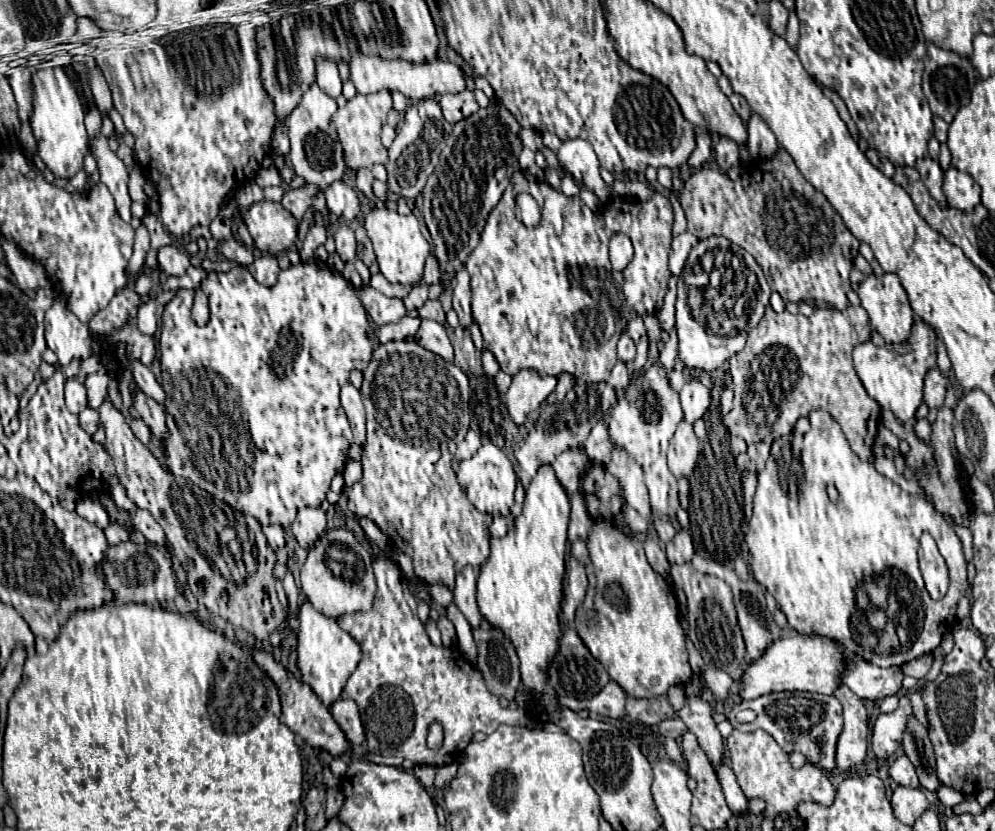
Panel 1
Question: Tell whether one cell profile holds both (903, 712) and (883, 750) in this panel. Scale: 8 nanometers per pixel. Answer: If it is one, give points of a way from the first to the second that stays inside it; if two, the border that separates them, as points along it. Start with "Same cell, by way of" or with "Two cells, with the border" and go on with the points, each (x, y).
Same cell, by way of (886, 739)

